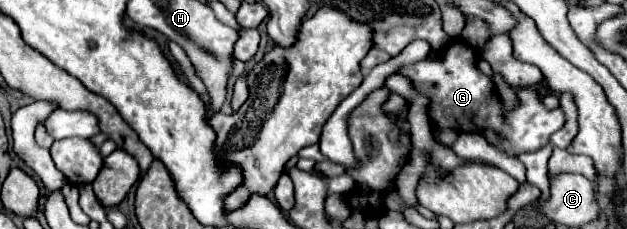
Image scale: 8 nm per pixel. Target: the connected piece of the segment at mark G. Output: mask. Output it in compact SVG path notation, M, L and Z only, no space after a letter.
M451 40L451 44L445 46L445 50L439 52L437 58L421 60L401 70L403 76L411 78L423 92L429 94L429 118L435 132L441 128L455 128L459 132L483 132L485 128L493 128L505 138L501 150L509 156L545 146L549 142L549 136L563 126L563 112L559 108L547 110L539 102L535 90L521 88L517 92L519 106L505 114L501 98L491 90L491 80L475 68L475 62L475 50L467 42Z

